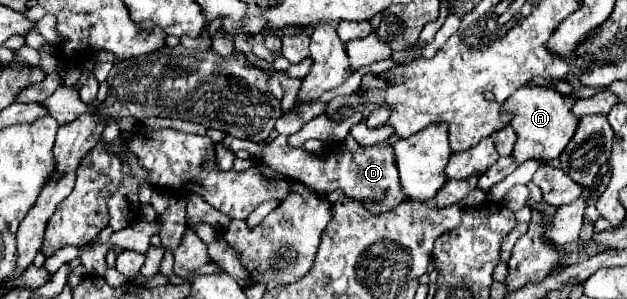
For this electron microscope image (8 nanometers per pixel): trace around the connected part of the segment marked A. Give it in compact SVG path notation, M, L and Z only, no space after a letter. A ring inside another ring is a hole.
M520 87L502 109L514 113L510 125L514 127L518 141L514 145L514 159L516 163L524 163L528 159L542 159L550 161L556 159L568 141L574 137L576 127L578 127L578 117L572 113L576 99L574 97L564 97L562 93L546 87Z

